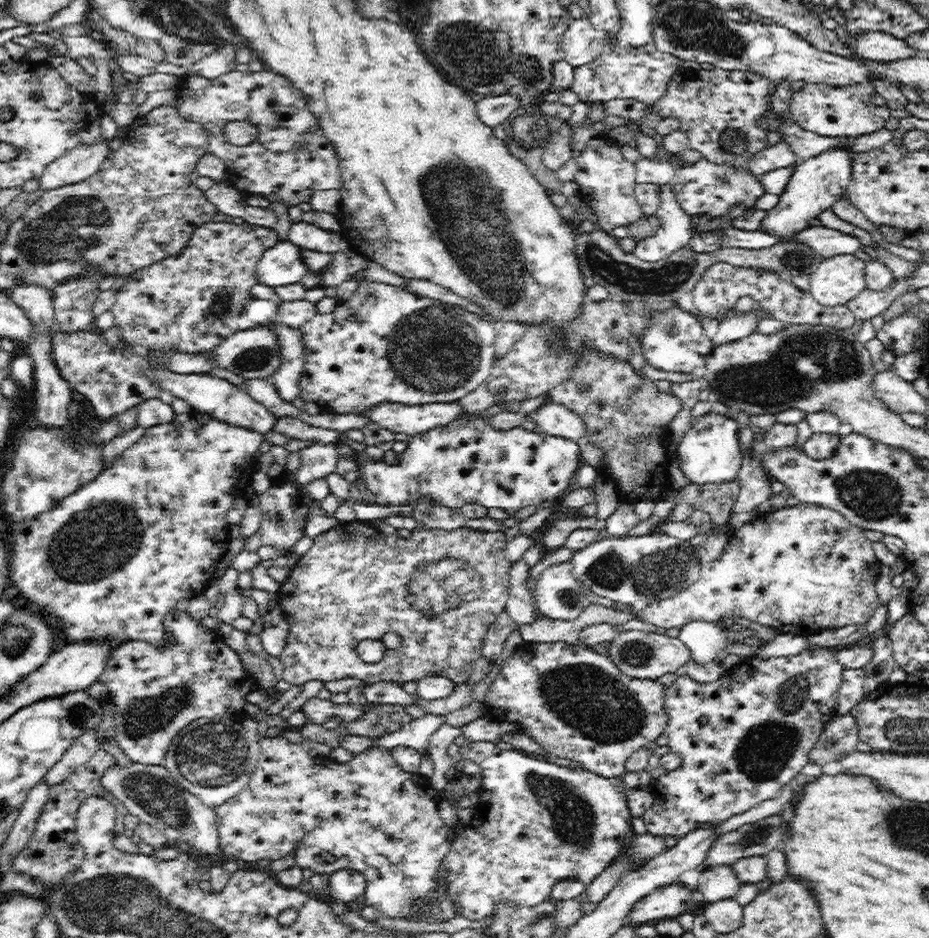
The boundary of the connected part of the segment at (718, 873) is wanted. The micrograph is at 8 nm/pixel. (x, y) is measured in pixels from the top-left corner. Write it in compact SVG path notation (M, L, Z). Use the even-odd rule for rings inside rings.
M727 866L706 870L706 872L701 873L699 880L697 896L707 905L736 900L738 892L742 888L742 884L734 874L734 871Z

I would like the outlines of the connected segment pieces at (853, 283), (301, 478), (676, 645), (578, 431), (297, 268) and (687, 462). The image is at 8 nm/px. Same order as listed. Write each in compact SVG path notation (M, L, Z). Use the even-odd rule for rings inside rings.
M844 254L830 260L822 259L818 270L810 275L810 294L814 301L827 309L847 306L868 289L865 281L865 262L855 255Z
M322 443L312 444L302 448L300 466L296 472L296 480L301 487L318 479L325 479L336 470L336 463L340 457L335 445Z
M626 631L620 636L616 636L612 640L612 644L608 647L608 656L620 670L640 680L654 680L657 681L660 676L666 674L674 674L676 670L680 670L686 662L692 659L692 649L686 646L684 640L672 638L667 634L644 633L639 631Z
M546 401L542 406L528 414L528 419L536 422L538 430L544 434L570 438L578 442L582 441L582 419L565 406Z
M279 241L276 246L266 250L264 256L255 266L255 277L258 279L258 284L274 290L278 286L288 286L289 284L300 282L307 272L307 266L301 259L299 247L292 241Z
M710 413L693 423L678 446L682 472L699 485L724 483L738 479L743 464L741 447L742 423L738 419Z

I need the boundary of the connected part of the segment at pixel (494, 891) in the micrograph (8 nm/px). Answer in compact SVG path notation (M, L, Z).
M498 740L470 741L468 746L460 746L459 754L462 759L471 760L474 764L477 764L480 769L482 774L481 786L478 790L480 800L477 807L472 811L469 824L460 829L456 842L452 844L450 852L444 858L439 878L443 876L448 877L448 881L450 881L450 895L452 895L455 904L462 906L462 916L465 916L468 920L484 920L484 918L488 918L492 914L500 915L500 912L502 910L505 911L506 908L514 910L515 914L521 914L527 908L534 908L534 906L540 906L546 904L546 902L553 901L552 894L554 888L561 885L562 882L581 882L588 887L598 877L601 877L606 870L610 870L614 866L622 865L621 876L624 877L626 874L637 873L638 870L646 868L652 862L652 857L642 857L641 854L630 857L630 853L633 853L633 850L629 850L630 844L639 834L634 830L635 816L630 813L630 806L628 806L628 794L630 794L632 788L622 778L604 778L587 772L580 767L559 766L549 763L547 758L542 758L532 753L525 753L515 748L504 750L504 748L500 748Z

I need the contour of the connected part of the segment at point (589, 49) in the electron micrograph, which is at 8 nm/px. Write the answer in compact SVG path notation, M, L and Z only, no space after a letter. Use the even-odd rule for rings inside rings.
M587 16L570 20L562 34L561 46L565 62L574 68L591 64L608 51L606 35L594 29Z

